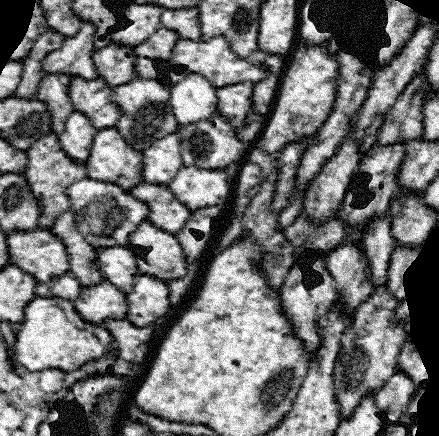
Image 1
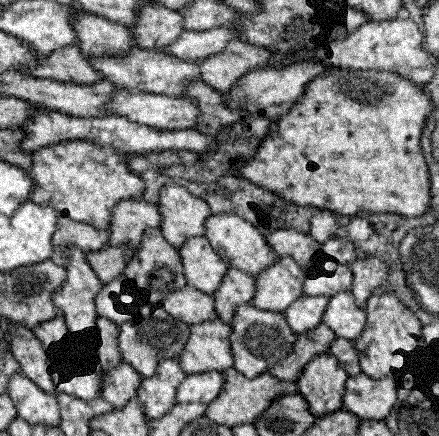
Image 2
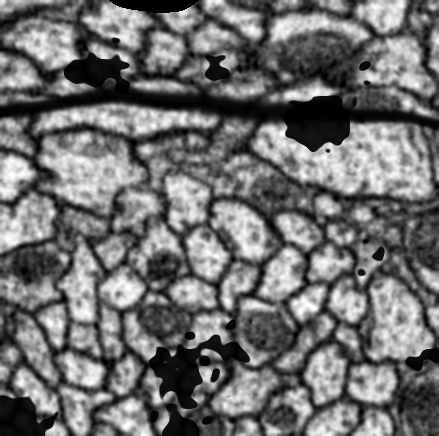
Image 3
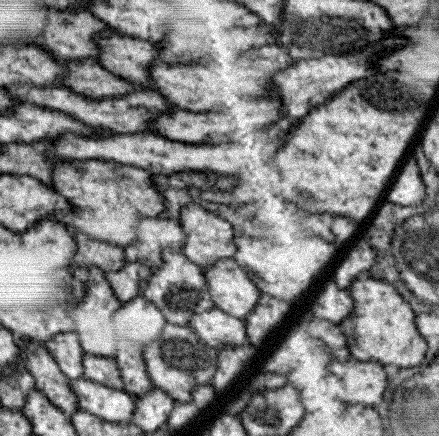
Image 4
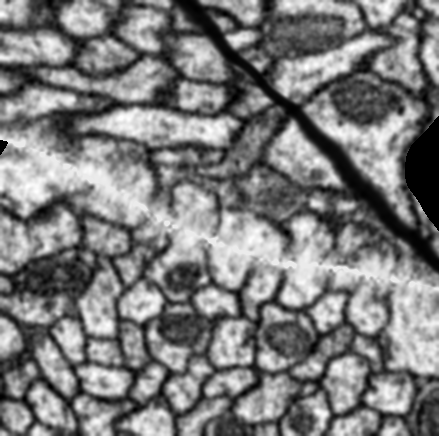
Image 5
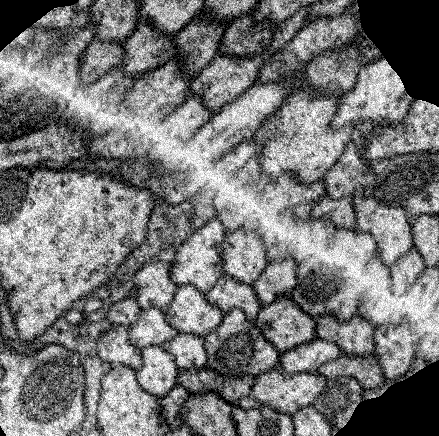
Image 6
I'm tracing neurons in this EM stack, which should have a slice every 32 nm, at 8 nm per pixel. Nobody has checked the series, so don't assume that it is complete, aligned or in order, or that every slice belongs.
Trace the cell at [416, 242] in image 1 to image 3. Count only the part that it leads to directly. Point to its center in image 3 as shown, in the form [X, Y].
[166, 52]

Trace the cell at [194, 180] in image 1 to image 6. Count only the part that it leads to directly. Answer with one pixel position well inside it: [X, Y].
[245, 260]

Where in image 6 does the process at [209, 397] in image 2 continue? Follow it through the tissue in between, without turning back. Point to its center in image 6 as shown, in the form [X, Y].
[305, 359]

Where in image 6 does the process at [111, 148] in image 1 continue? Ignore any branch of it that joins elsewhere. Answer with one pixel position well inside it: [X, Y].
[285, 326]

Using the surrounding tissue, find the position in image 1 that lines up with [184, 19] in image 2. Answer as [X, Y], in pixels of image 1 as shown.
[407, 254]

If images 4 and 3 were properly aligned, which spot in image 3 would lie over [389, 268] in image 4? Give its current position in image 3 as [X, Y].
[403, 262]

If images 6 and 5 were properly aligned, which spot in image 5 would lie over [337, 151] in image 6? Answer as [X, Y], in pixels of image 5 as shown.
[103, 215]

